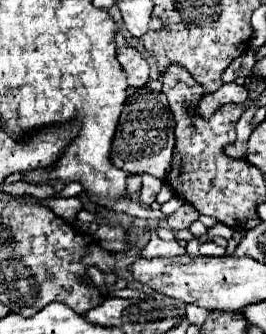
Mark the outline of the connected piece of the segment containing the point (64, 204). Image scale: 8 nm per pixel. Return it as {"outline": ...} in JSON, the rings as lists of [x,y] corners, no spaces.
{"outline":[[[53,197],[47,201],[41,201],[45,207],[49,207],[55,215],[59,215],[65,221],[75,221],[77,213],[83,209],[83,201],[79,197]]]}

